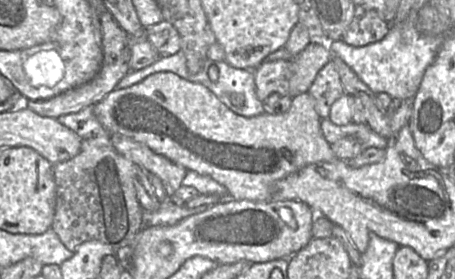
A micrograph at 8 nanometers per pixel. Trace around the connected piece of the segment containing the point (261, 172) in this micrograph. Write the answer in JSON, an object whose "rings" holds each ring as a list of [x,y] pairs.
{"rings":[[[159,72],[148,76],[141,82],[130,87],[113,90],[105,98],[93,106],[93,112],[109,134],[118,133],[137,142],[143,143],[153,152],[168,158],[172,162],[184,167],[186,170],[211,177],[223,185],[227,189],[230,197],[236,200],[269,201],[271,198],[271,189],[279,180],[308,165],[321,162],[333,162],[338,159],[331,148],[331,144],[323,136],[321,130],[321,117],[315,109],[314,99],[309,92],[293,97],[289,110],[283,114],[265,112],[253,117],[244,117],[229,109],[210,89],[204,85],[190,82],[171,72]]]}

